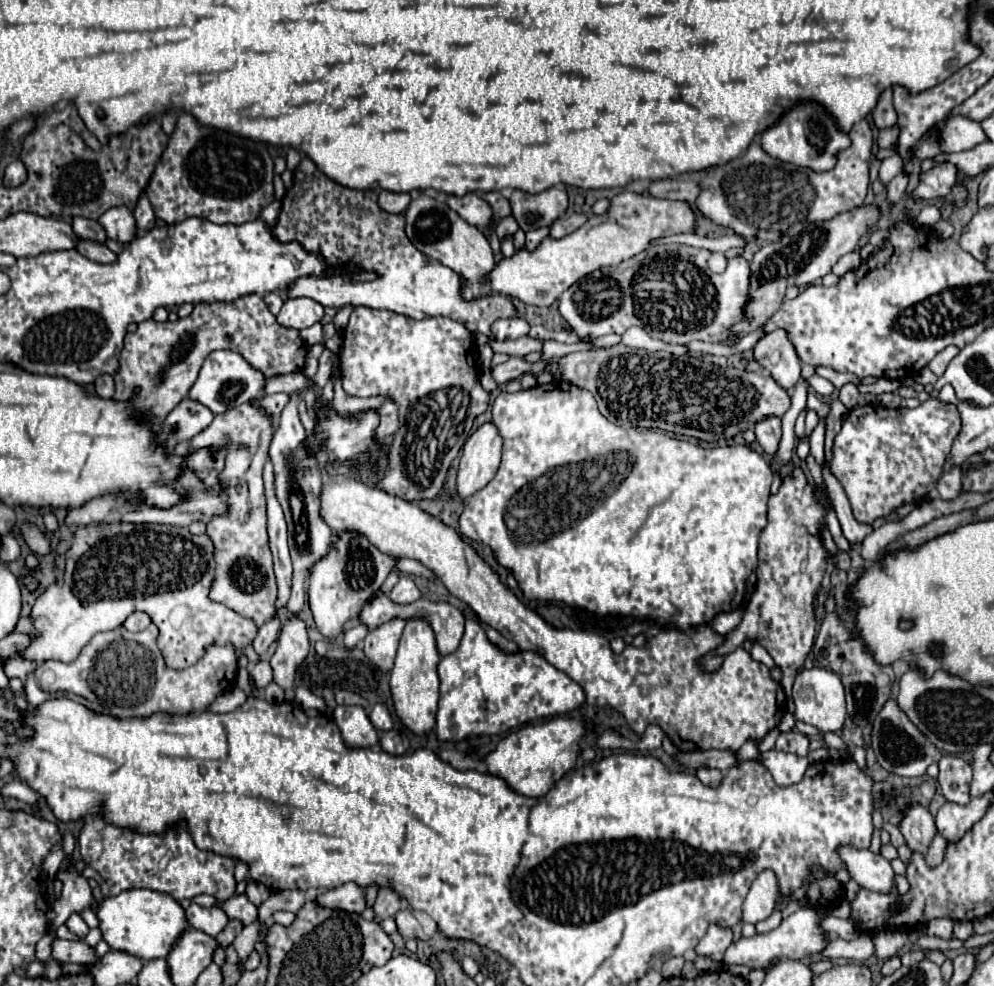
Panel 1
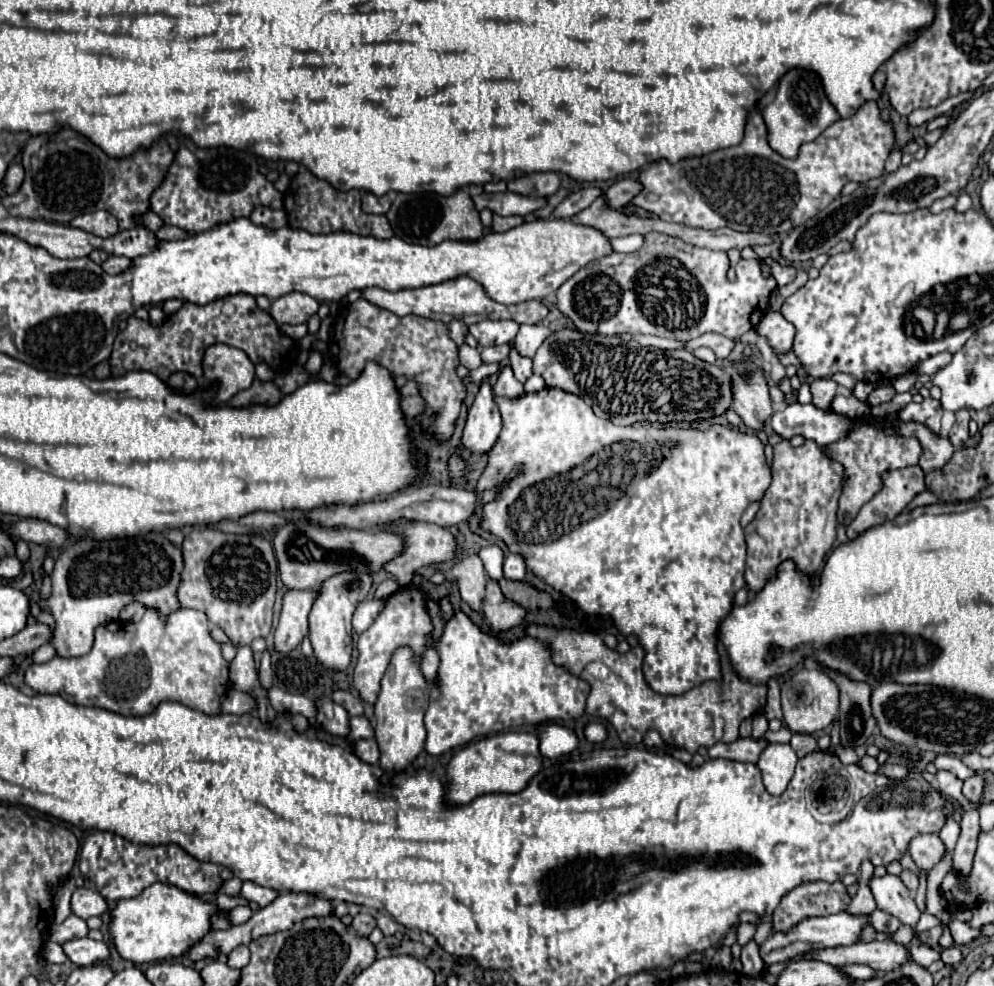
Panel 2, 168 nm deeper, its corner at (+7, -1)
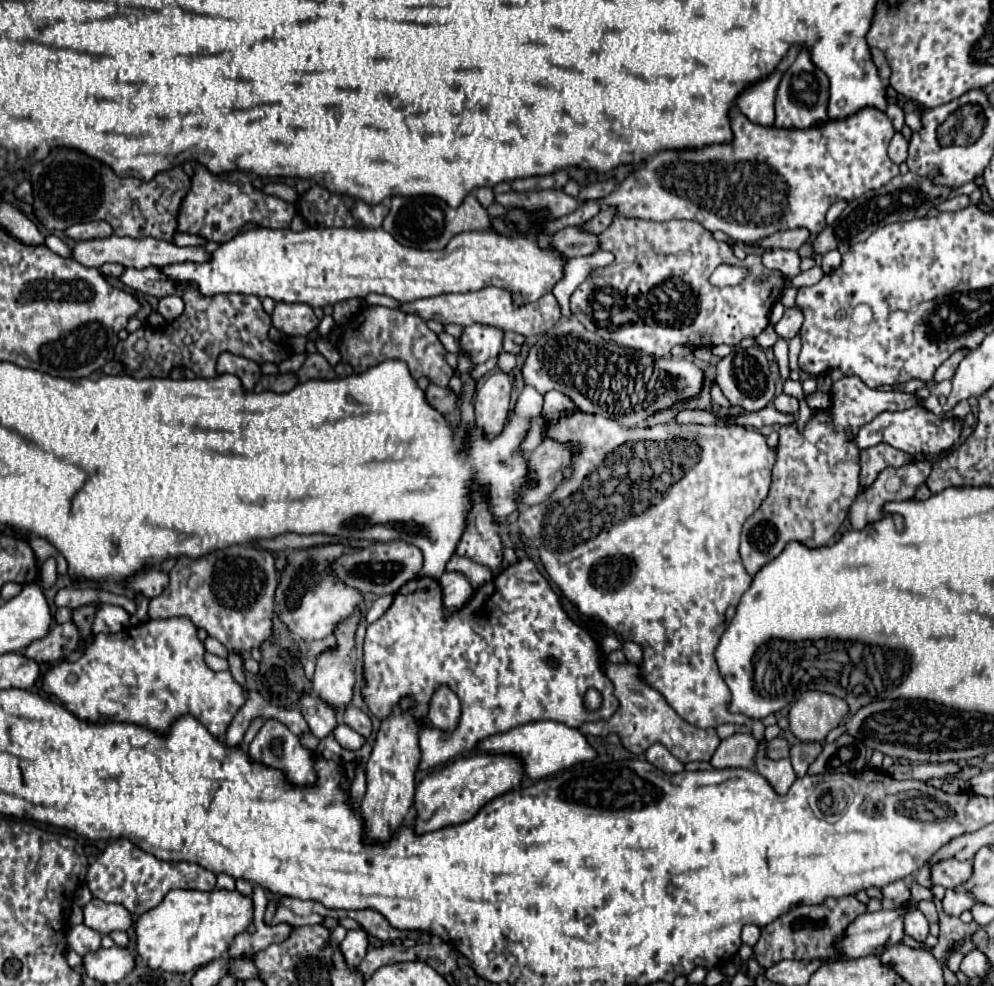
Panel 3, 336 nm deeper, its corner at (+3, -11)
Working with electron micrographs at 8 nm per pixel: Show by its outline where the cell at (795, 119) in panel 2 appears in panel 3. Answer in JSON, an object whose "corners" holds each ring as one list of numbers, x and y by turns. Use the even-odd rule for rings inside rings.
{"corners":[[800,50,796,62,786,70,776,92,776,122,778,128,812,128,828,122,828,78,822,70,814,68,808,50]]}

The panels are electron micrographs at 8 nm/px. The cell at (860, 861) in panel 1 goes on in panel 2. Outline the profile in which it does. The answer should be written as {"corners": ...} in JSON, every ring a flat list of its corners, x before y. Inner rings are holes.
{"corners":[[886,874,882,878,872,878,870,888,880,910,896,916,906,926,918,924,920,910,914,904,912,892,904,886,904,882,898,876]]}

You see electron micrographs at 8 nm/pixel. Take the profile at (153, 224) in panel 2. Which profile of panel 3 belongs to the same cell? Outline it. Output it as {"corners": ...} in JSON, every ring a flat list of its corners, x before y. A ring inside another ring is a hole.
{"corners":[[176,232,174,238,172,238,172,242,174,242,176,246,200,246,200,244,206,244,204,238,200,238,200,236,190,236,190,234,182,234,182,232]]}

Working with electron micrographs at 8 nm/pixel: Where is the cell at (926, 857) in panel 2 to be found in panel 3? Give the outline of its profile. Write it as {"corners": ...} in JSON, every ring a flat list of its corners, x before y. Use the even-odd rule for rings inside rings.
{"corners":[[948,858,942,862,936,862,930,868,932,884,940,884,944,888,956,888,962,882,966,882,972,874,972,862,960,862,956,858]]}

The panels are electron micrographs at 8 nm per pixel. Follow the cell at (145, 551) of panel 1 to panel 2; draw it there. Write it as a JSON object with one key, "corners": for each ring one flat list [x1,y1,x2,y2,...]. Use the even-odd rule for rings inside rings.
{"corners":[[150,532,146,536,136,538,122,538,122,540,70,540,64,544,60,558,54,564,52,572,52,594,48,600,40,600,42,608,48,608,54,618,54,636,52,644,58,650,58,656,84,656,90,652,94,642,94,628,98,624,106,624,116,620,120,610,130,602,140,602,146,608,158,608,160,612,174,612,180,608,176,598,176,590,180,584,182,574,182,550,168,542,162,532]]}

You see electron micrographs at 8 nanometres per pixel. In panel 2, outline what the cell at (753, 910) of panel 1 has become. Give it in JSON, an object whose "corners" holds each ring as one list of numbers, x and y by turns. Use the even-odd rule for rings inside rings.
{"corners":[[742,922,740,926,738,926,738,944,740,946,744,946,746,942,750,942,752,940,752,936,754,936,754,932,756,932,756,926,754,924,748,924,748,922]]}

